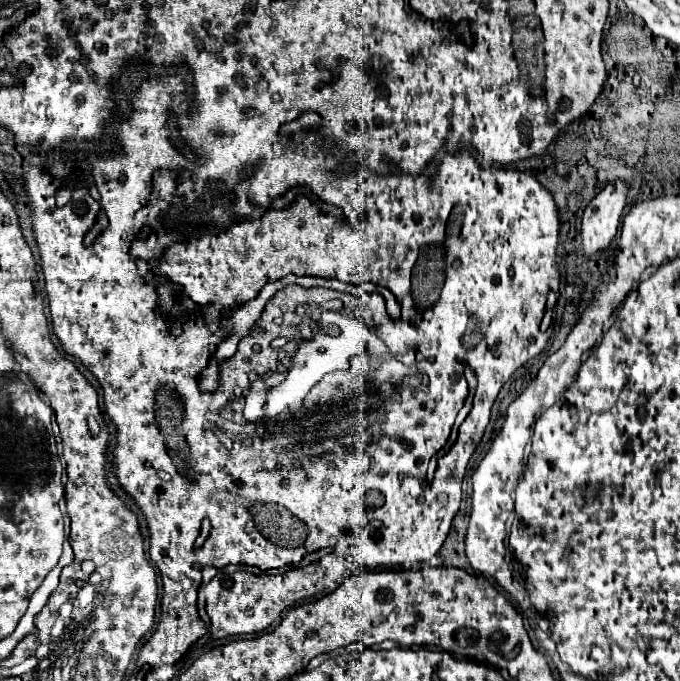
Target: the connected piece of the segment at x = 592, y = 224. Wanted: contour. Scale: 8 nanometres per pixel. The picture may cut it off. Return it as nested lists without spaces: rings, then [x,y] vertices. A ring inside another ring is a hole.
[[[616,179],[608,183],[586,207],[582,217],[582,253],[586,257],[604,251],[616,237],[616,229],[626,207],[628,181]]]

